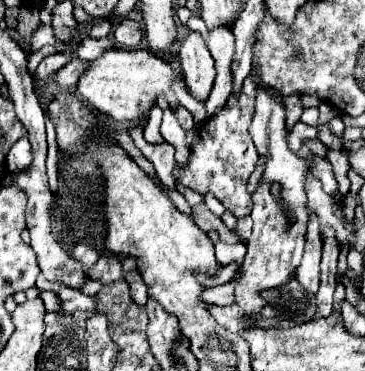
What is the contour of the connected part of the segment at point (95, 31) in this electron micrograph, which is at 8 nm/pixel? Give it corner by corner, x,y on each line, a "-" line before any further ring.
90,19
91,23
93,24
93,28
89,32
89,37
97,40
99,38
105,38
106,36
109,36
109,32
111,32
111,24
109,22
105,22
105,19

